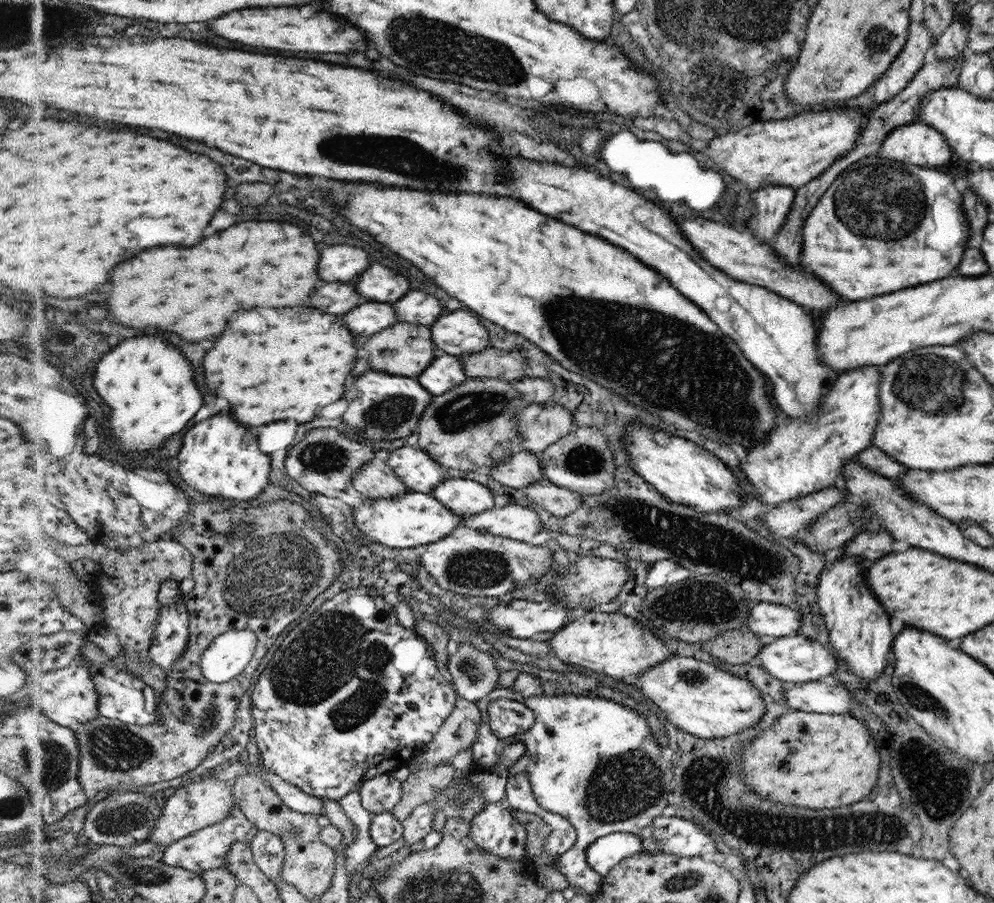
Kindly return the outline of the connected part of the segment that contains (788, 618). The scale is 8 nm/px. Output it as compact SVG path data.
M760 602L753 605L748 628L764 640L796 635L802 626L802 616L787 605Z

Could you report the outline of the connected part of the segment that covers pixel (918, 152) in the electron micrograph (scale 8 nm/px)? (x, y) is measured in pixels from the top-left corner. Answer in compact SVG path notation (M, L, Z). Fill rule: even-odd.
M919 121L895 128L880 148L884 158L927 168L946 164L952 153L951 143L943 134Z

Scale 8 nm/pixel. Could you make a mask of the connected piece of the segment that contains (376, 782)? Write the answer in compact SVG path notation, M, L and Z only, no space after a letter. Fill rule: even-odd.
M379 774L364 782L359 788L363 806L373 816L391 810L400 802L402 796L402 781L396 780L391 774Z

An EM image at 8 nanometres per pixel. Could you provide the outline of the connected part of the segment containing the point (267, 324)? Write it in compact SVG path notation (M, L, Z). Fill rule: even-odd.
M256 308L256 310L244 312L242 316L236 316L236 320L230 322L230 326L228 326L226 334L220 338L218 346L206 356L206 376L208 376L208 386L214 392L218 392L218 396L230 398L230 402L232 402L232 406L236 410L238 420L244 422L246 426L262 426L262 424L272 424L272 422L278 422L278 420L296 420L296 422L304 424L310 422L312 418L316 418L322 408L326 408L328 404L332 404L332 402L336 402L336 400L342 398L342 394L344 394L344 382L346 382L346 376L352 372L354 362L356 362L356 340L342 326L342 322L340 322L338 316L324 314L324 312L316 310L316 308L282 308L282 310L280 308Z

